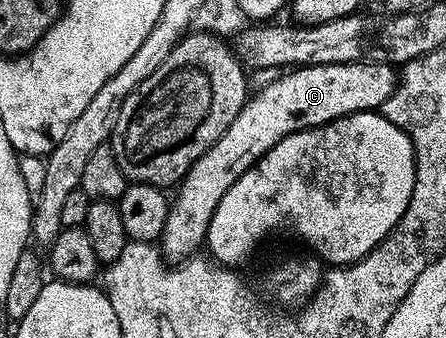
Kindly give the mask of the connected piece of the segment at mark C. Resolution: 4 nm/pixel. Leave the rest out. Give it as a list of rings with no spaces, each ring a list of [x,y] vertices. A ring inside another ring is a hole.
[[[381,59],[380,61],[329,61],[326,65],[310,63],[290,68],[286,73],[289,73],[286,77],[277,77],[270,85],[263,86],[254,97],[252,94],[239,111],[239,115],[235,115],[227,131],[223,131],[221,138],[195,164],[188,167],[184,174],[186,177],[181,181],[181,190],[178,191],[177,198],[175,196],[172,198],[165,230],[161,234],[161,241],[164,241],[165,249],[171,256],[180,258],[181,249],[191,248],[200,237],[202,240],[203,235],[208,234],[211,215],[233,178],[249,169],[276,141],[294,132],[295,125],[289,121],[301,121],[297,123],[305,127],[316,127],[328,125],[329,122],[337,117],[344,117],[347,113],[376,110],[384,106],[385,100],[393,94],[398,79],[394,66]]]

